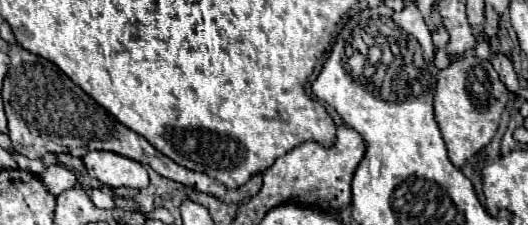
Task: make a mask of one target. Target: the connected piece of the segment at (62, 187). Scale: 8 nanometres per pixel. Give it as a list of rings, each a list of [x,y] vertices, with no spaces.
[[[51,165],[51,167],[47,167],[47,169],[41,173],[41,181],[43,181],[45,189],[47,189],[53,197],[61,195],[61,193],[67,191],[67,189],[81,187],[79,181],[77,181],[77,177],[75,177],[69,169],[65,169],[65,167],[61,167],[61,165]]]

